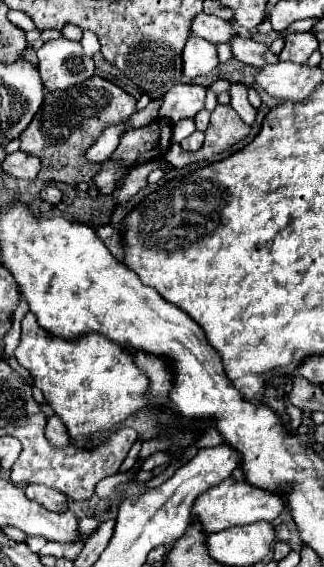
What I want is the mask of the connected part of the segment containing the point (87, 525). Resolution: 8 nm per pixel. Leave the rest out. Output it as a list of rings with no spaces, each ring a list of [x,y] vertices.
[[[84,517],[79,520],[79,531],[83,539],[86,539],[91,535],[97,527],[101,525],[101,521],[97,520],[95,517]]]

